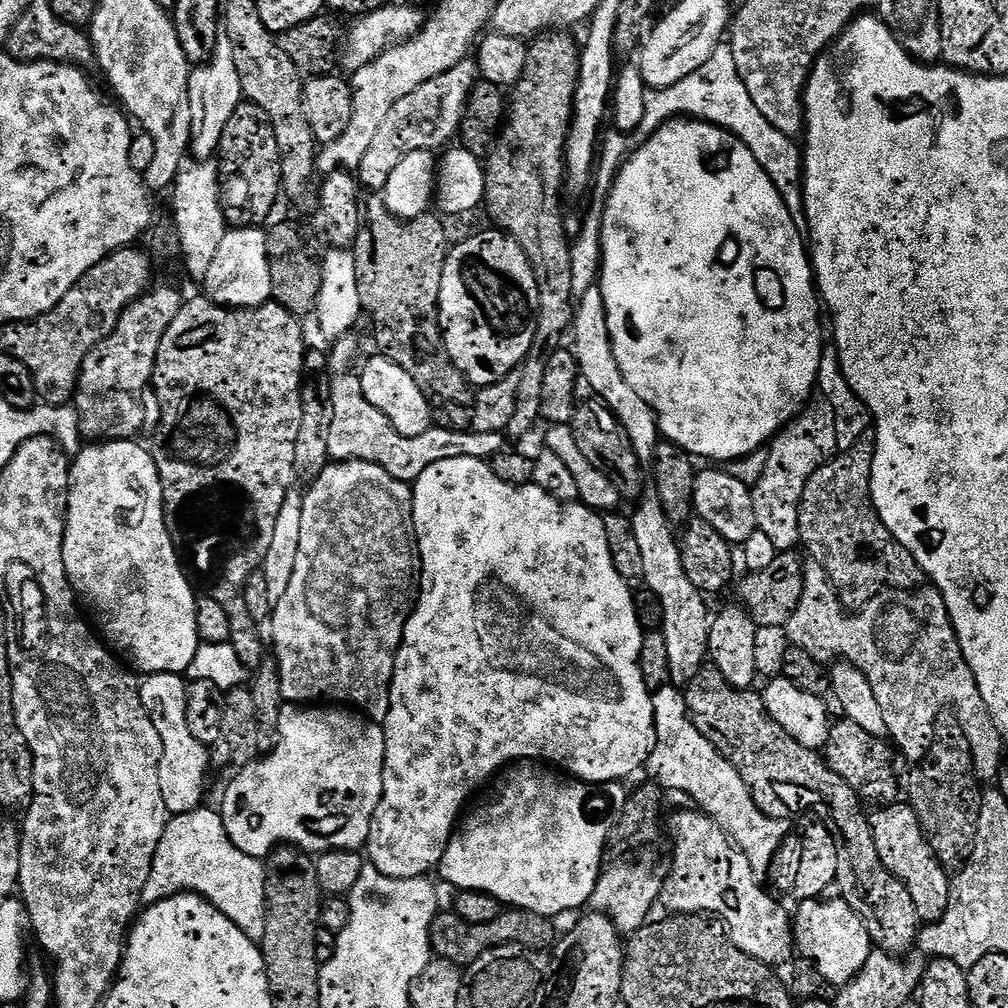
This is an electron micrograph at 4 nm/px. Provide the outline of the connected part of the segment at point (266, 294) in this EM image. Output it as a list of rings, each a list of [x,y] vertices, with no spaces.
[[[263,227],[232,228],[225,234],[215,252],[214,262],[210,265],[202,283],[203,295],[224,308],[257,308],[272,300],[270,286],[270,262],[268,261],[268,233]]]

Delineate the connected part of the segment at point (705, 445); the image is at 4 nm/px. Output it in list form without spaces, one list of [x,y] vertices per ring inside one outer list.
[[[677,118],[662,125],[654,135],[647,137],[641,144],[644,145],[641,148],[639,145],[629,155],[628,159],[624,161],[624,165],[620,168],[620,173],[616,175],[613,189],[610,190],[609,204],[606,206],[605,217],[602,218],[598,287],[602,290],[602,302],[606,304],[606,322],[610,326],[610,342],[614,346],[614,358],[618,358],[618,366],[622,370],[626,382],[630,382],[630,390],[634,390],[634,394],[638,394],[638,398],[642,398],[642,402],[646,402],[655,410],[656,421],[659,422],[663,439],[667,443],[676,444],[678,447],[683,448],[693,458],[701,456],[704,460],[735,462],[741,460],[743,456],[750,455],[751,452],[761,451],[781,429],[787,427],[799,415],[801,409],[808,404],[812,396],[810,395],[811,392],[814,392],[817,387],[816,375],[818,374],[822,351],[822,343],[820,344],[822,301],[818,295],[814,279],[810,252],[806,247],[805,237],[798,230],[798,226],[794,226],[794,222],[790,218],[790,210],[786,210],[786,202],[782,202],[782,194],[778,194],[778,190],[774,186],[774,182],[770,182],[766,170],[762,170],[762,166],[758,166],[758,158],[754,158],[754,154],[750,154],[750,150],[746,150],[744,143],[734,133],[727,132],[727,130],[719,128],[716,124],[707,124],[704,120]]]

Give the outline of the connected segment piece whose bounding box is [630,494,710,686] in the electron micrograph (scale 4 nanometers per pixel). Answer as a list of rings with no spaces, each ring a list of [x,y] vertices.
[[[654,494],[641,495],[636,508],[630,512],[630,519],[639,552],[643,557],[645,585],[647,591],[652,591],[660,599],[660,608],[664,611],[662,631],[666,638],[666,646],[670,650],[671,683],[676,686],[686,686],[701,668],[705,667],[708,655],[708,631],[710,612],[704,593],[686,578],[686,570],[682,566],[678,536],[674,533],[674,525],[666,518],[666,510],[662,510],[662,502]]]

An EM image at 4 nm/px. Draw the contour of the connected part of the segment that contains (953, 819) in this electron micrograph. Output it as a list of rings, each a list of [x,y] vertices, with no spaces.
[[[951,711],[941,712],[934,725],[932,745],[919,761],[916,773],[906,780],[906,800],[918,814],[924,836],[930,842],[940,865],[955,874],[968,864],[978,838],[978,818],[982,784],[978,779],[972,747]]]

